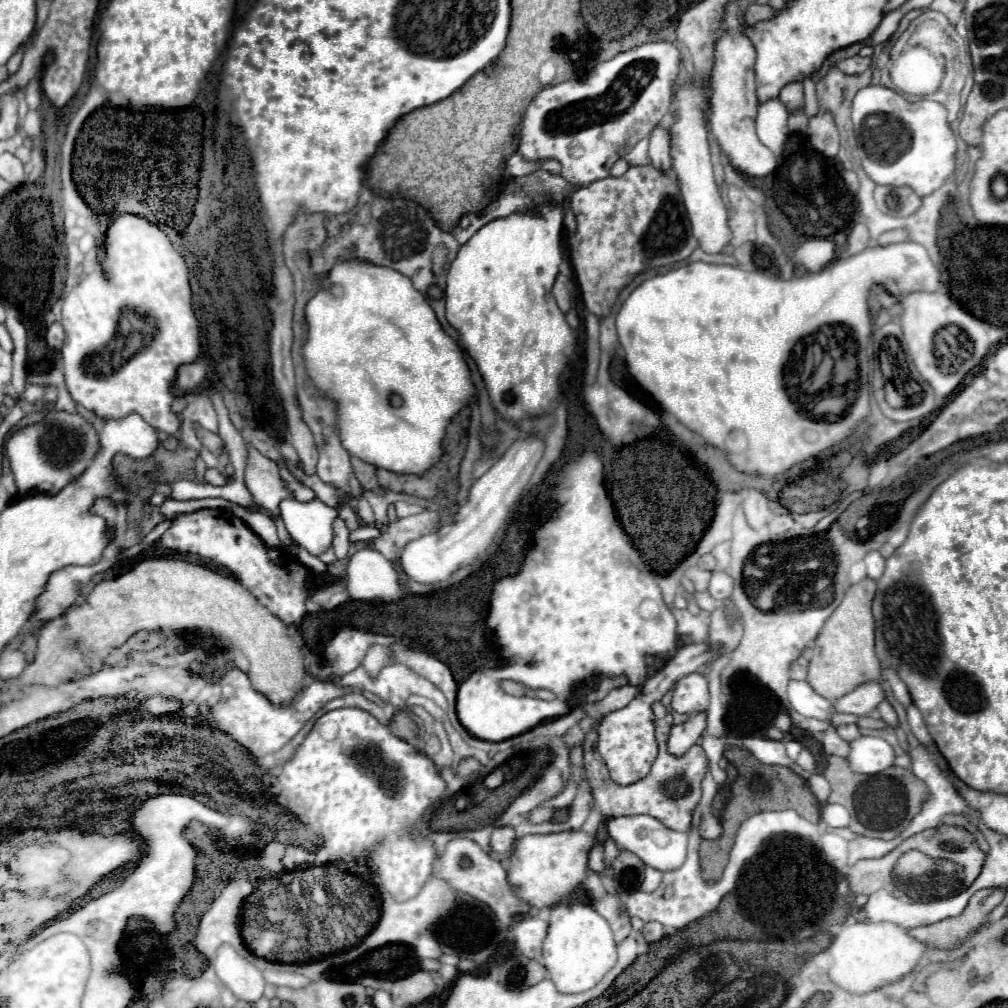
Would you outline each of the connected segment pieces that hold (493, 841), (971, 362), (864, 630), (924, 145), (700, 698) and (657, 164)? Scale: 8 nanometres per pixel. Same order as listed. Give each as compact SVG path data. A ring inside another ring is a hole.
M500 826L492 832L492 838L490 838L490 846L492 850L498 850L498 852L508 852L508 848L512 850L512 844L516 840L516 834L514 834L514 828L508 828L508 826Z
M914 292L914 294L900 298L900 304L904 308L900 322L902 322L902 332L904 332L904 340L906 340L906 348L908 348L910 358L914 360L920 376L934 388L936 396L950 396L954 392L954 388L962 382L962 378L976 364L980 364L980 360L990 350L990 346L998 340L994 326L964 312L956 302L950 300L948 294L942 294L942 292Z
M864 578L862 582L850 586L844 600L832 612L814 640L816 648L808 664L808 682L820 696L828 700L838 700L864 682L880 680L882 668L874 652L874 618L870 610L874 592L876 582L872 578Z
M886 86L862 88L852 102L852 124L858 138L858 154L864 172L876 182L886 186L910 186L918 196L928 196L938 190L954 172L954 152L956 140L946 120L946 108L932 100L908 102L898 92Z
M686 674L674 684L672 710L680 714L692 714L708 708L708 680L704 674Z
M656 126L650 134L650 160L652 166L660 172L668 174L672 160L670 160L670 132L666 128Z

